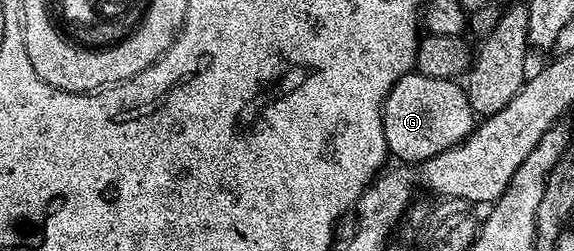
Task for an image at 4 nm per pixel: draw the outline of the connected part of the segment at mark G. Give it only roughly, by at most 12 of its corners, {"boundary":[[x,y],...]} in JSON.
{"boundary":[[416,71],[381,112],[385,147],[419,165],[473,133],[452,78]]}

